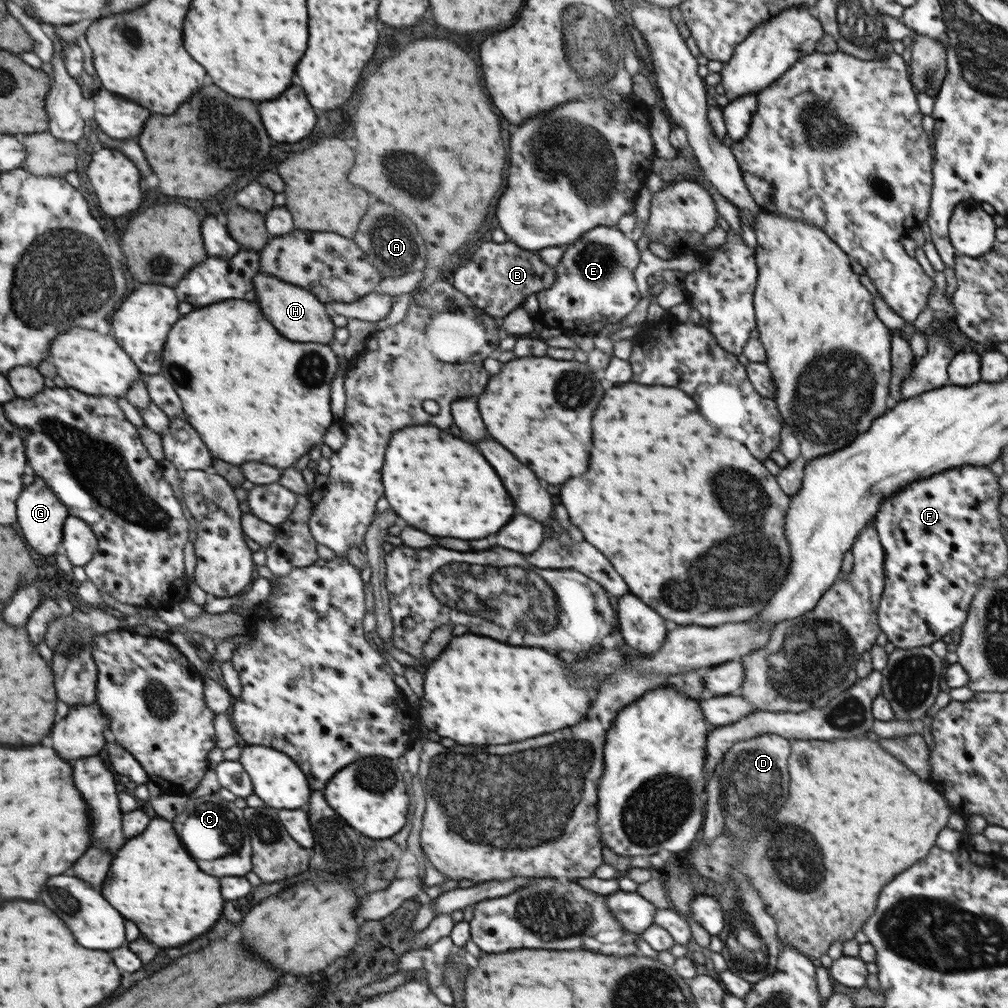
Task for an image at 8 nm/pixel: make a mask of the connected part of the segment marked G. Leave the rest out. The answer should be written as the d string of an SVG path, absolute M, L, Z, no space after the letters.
M35 476L34 481L24 488L18 501L18 510L19 526L23 530L23 536L29 540L29 544L45 556L55 554L64 542L64 526L71 514L69 507L55 496L55 492L44 478Z

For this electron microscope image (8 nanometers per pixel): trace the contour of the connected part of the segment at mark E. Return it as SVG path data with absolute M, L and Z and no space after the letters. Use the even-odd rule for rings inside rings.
M595 227L582 235L581 240L565 247L560 262L553 268L555 281L549 288L536 294L538 310L545 318L550 317L554 324L563 326L564 332L592 334L599 331L605 324L618 322L631 312L635 302L639 300L639 292L633 282L633 268L639 262L639 252L631 240L627 240L617 228Z

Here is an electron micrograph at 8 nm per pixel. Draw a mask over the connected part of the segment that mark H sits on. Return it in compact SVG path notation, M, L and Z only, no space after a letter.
M262 271L254 280L256 298L263 308L263 312L289 336L289 340L297 340L303 343L333 344L335 340L335 323L329 316L325 302L316 294L301 285L291 284L289 281L279 280L275 276L265 274Z

